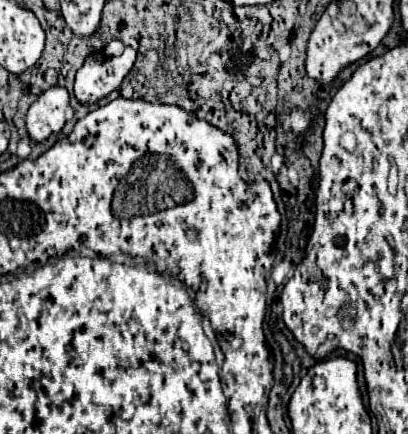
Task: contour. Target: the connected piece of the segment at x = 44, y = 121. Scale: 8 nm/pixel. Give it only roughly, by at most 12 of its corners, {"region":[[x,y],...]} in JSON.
{"region":[[50,87],[26,113],[32,141],[64,127],[68,91]]}

